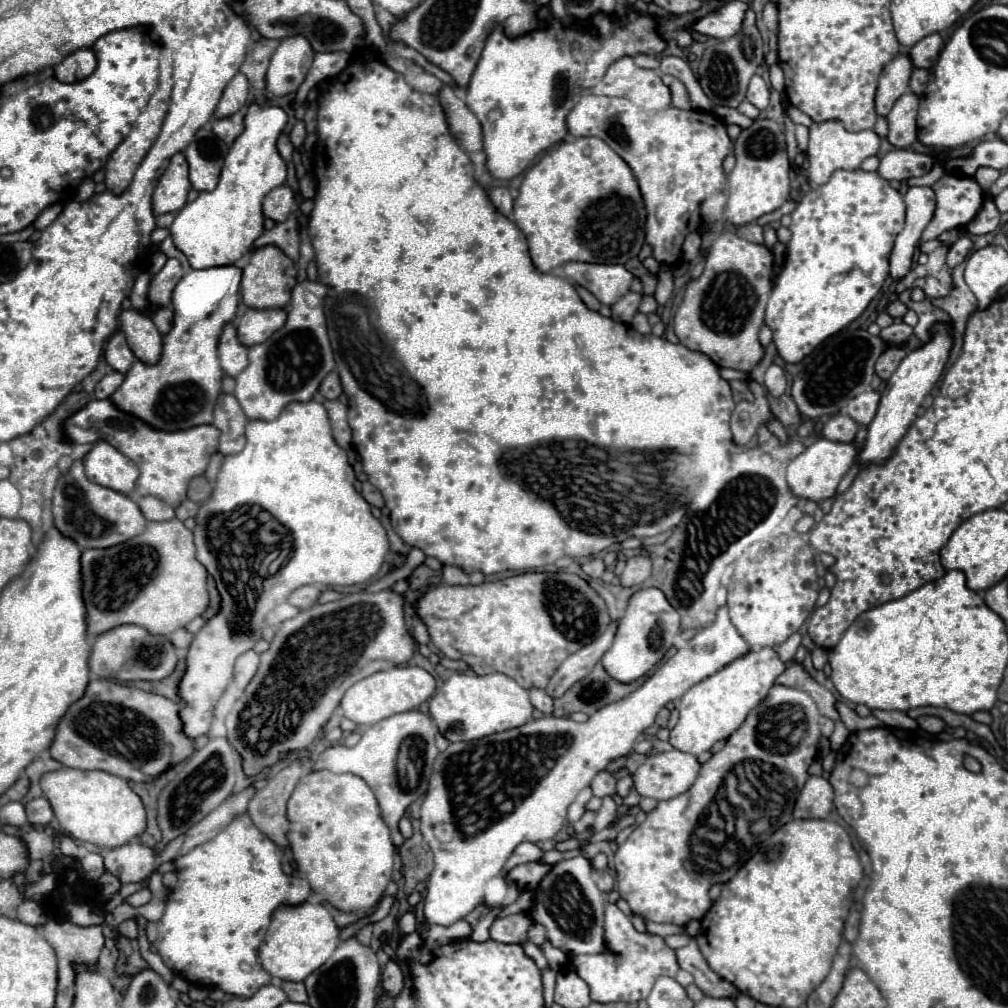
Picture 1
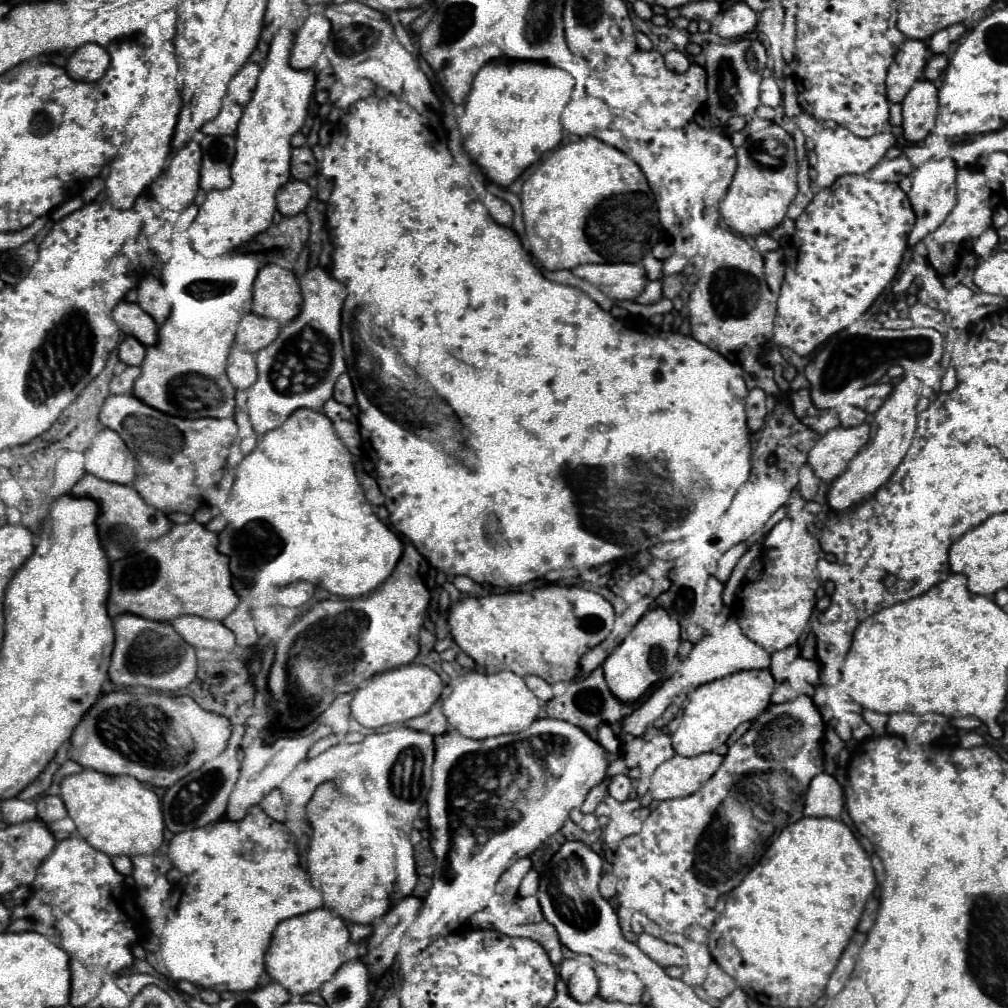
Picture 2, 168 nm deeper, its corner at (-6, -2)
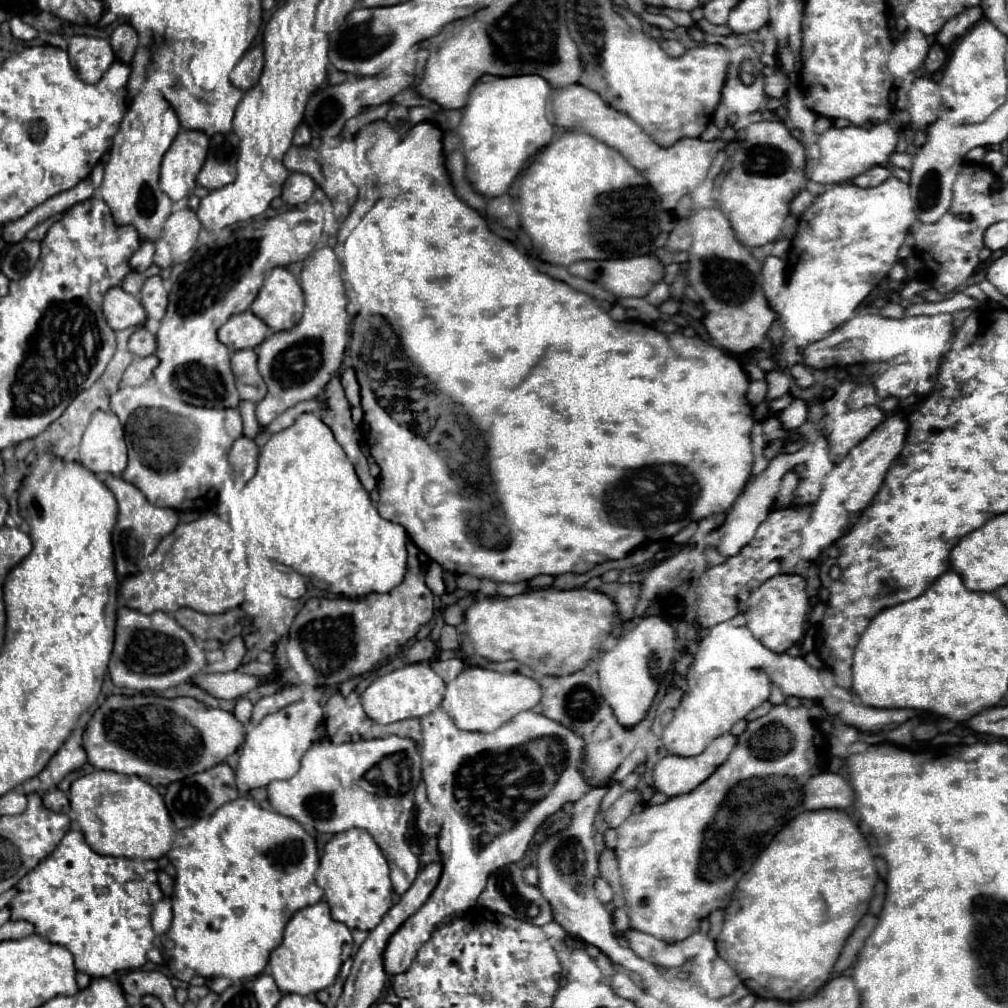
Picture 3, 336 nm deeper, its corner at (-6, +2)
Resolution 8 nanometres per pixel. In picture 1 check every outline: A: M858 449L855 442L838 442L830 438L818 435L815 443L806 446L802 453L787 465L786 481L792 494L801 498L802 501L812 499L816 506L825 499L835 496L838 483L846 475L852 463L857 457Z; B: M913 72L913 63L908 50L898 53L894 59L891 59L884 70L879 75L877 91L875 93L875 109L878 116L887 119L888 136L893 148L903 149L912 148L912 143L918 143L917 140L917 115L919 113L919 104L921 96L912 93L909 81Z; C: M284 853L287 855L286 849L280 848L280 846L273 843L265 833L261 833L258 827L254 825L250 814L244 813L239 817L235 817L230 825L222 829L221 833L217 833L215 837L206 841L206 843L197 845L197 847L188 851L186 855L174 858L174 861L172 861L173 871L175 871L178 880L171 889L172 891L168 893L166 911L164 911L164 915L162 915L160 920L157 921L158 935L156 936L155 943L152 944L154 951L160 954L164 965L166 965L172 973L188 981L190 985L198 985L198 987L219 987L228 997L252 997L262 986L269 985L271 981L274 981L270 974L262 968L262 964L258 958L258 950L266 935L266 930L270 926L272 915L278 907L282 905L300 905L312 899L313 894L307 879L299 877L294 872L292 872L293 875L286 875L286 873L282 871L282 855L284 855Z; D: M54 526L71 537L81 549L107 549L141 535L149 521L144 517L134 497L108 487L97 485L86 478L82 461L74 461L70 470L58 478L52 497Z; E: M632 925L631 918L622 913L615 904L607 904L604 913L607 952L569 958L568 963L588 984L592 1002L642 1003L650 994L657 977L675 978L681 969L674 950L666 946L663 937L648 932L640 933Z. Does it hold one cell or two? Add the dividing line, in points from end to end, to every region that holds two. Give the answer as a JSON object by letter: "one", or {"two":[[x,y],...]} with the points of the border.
{"A":"one","B":{"two":[[909,90],[891,106],[887,116]]},"C":"one","D":"one","E":"one"}

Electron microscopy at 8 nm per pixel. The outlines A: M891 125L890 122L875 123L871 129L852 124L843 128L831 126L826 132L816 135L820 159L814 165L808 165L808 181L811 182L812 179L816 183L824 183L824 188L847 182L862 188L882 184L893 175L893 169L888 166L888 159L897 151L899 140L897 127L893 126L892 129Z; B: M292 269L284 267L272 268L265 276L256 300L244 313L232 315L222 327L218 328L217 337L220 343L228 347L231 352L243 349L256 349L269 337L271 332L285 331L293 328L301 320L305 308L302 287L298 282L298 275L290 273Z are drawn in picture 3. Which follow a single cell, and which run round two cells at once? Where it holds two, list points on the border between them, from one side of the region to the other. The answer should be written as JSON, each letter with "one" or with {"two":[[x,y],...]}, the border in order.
{"A":{"two":[[887,165],[874,165],[857,174],[849,182]]},"B":{"two":[[249,310],[260,320],[271,331]]}}

